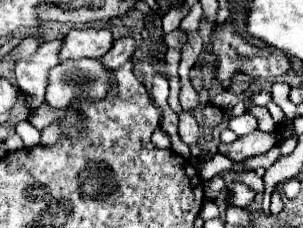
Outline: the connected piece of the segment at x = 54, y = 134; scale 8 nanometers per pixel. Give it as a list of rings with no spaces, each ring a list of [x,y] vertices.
[[[52,122],[48,128],[40,132],[40,146],[54,146],[56,142],[60,142],[60,138],[62,138],[62,130],[56,122]]]

